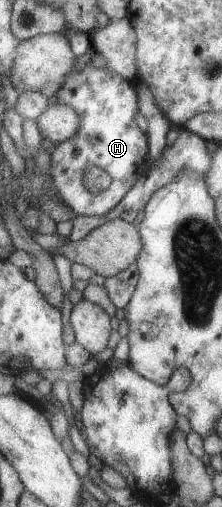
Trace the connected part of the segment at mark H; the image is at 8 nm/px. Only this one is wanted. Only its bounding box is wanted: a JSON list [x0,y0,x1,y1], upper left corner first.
[49,61,148,216]

